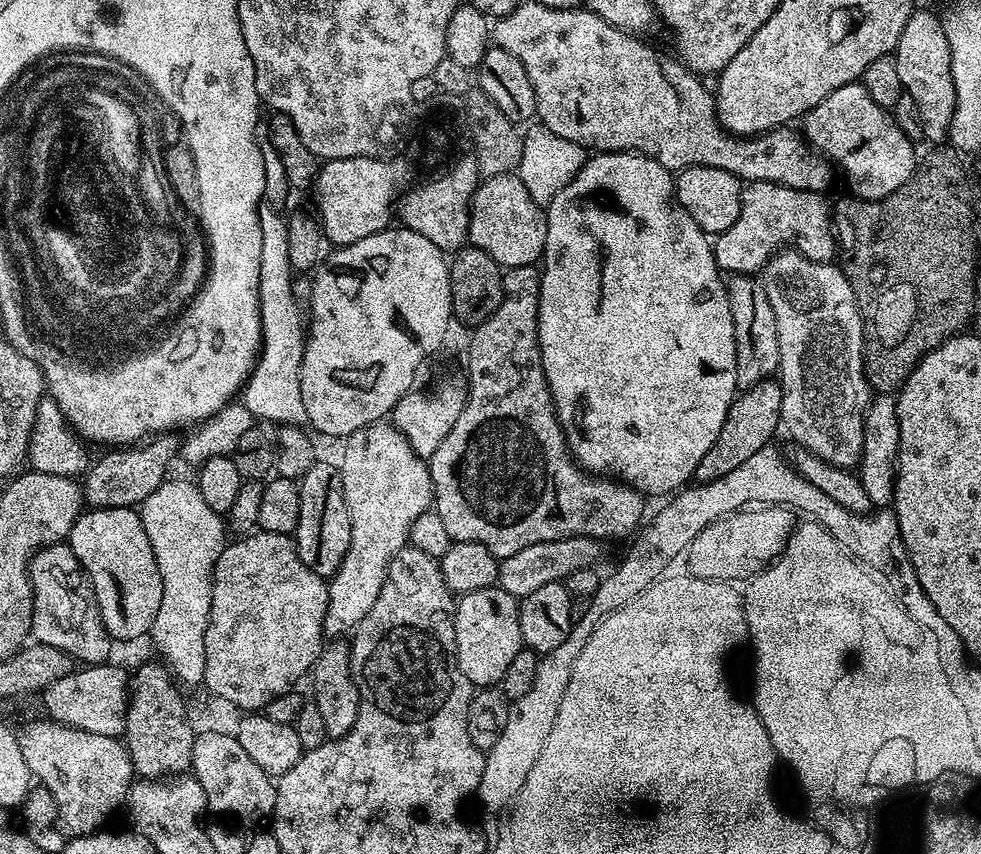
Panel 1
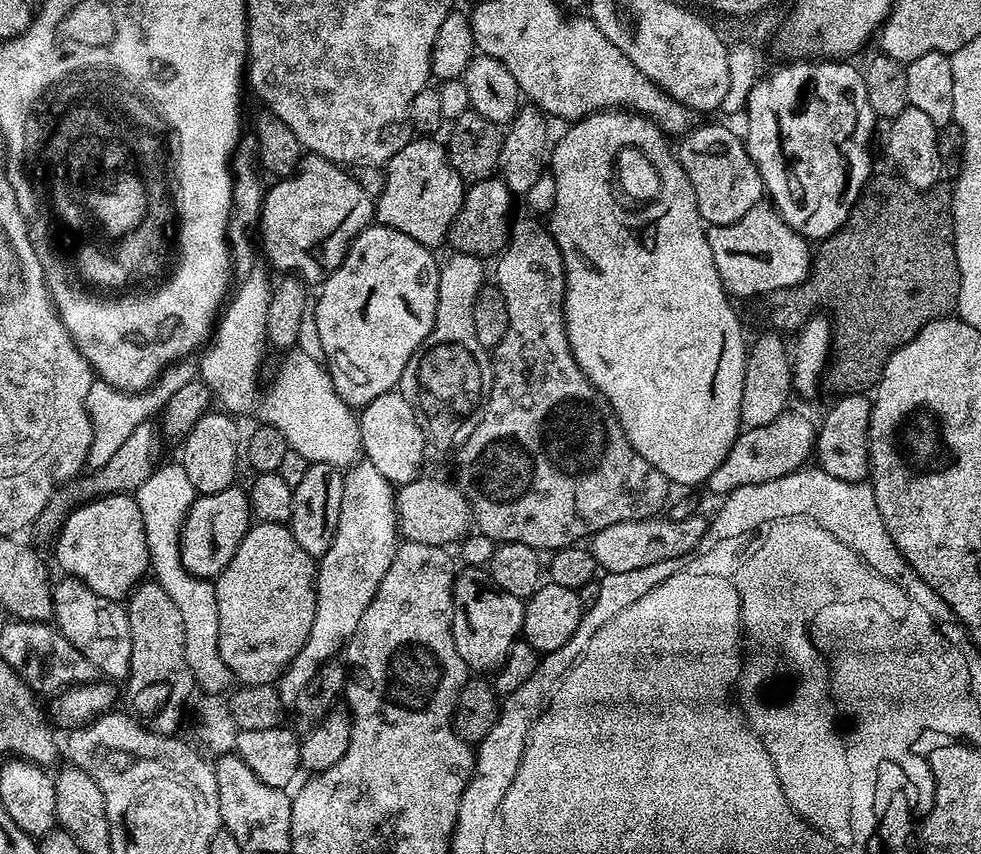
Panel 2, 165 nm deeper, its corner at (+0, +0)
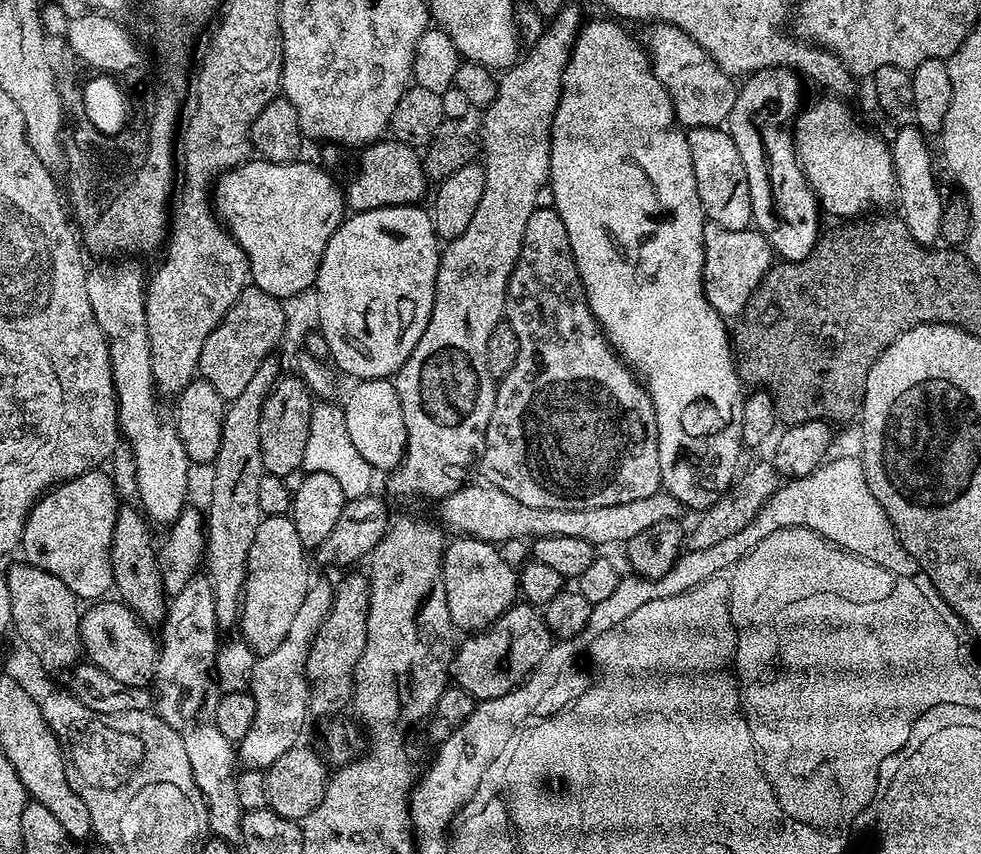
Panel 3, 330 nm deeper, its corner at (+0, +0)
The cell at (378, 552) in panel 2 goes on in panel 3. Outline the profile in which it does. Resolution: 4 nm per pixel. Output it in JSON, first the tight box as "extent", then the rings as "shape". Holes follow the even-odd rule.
{"extent":[238,580,334,770],"shape":[[[320,580],[309,583],[306,590],[306,598],[302,598],[302,607],[298,614],[294,616],[294,623],[290,625],[290,630],[286,632],[286,638],[274,646],[274,650],[263,653],[252,666],[252,678],[250,681],[250,693],[254,700],[254,718],[250,723],[250,728],[238,743],[238,760],[244,768],[254,768],[266,770],[286,750],[295,748],[300,736],[304,732],[304,723],[310,720],[308,711],[308,679],[306,678],[306,658],[310,654],[310,646],[322,626],[322,622],[328,617],[328,611],[332,605],[332,594],[334,591],[333,581]]]}

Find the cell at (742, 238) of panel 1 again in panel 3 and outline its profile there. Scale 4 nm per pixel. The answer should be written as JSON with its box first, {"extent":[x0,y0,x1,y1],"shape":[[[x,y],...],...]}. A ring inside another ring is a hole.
{"extent":[704,222,774,318],"shape":[[[711,222],[704,226],[704,293],[706,302],[725,318],[739,317],[752,292],[774,263],[772,247],[764,233],[755,227],[731,232]]]}

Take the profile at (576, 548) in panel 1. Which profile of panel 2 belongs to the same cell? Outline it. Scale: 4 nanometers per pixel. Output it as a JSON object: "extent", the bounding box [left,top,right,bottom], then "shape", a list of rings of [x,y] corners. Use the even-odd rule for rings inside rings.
{"extent":[590,513,709,573],"shape":[[[698,513],[688,520],[672,521],[667,516],[655,516],[650,519],[631,520],[630,522],[615,523],[604,530],[600,530],[590,538],[590,551],[599,569],[607,573],[630,573],[645,566],[656,565],[666,560],[680,560],[681,557],[696,550],[708,529],[709,519]]]}

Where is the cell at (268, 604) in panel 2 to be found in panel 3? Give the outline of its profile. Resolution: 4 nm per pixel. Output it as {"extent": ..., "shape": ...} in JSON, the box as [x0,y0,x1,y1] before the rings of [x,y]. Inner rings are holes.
{"extent":[238,516,310,654],"shape":[[[266,516],[261,519],[258,526],[258,534],[254,534],[254,546],[250,546],[250,554],[248,555],[248,576],[244,579],[244,594],[240,605],[240,618],[238,621],[239,635],[245,644],[252,647],[253,652],[263,654],[274,650],[274,646],[278,646],[278,642],[282,642],[282,638],[286,638],[286,632],[290,630],[290,625],[294,623],[294,616],[298,614],[298,610],[302,607],[302,598],[306,598],[306,590],[310,583],[308,577],[308,560],[310,564],[310,556],[306,551],[302,538],[298,538],[298,530],[294,530],[294,522],[288,516]]]}

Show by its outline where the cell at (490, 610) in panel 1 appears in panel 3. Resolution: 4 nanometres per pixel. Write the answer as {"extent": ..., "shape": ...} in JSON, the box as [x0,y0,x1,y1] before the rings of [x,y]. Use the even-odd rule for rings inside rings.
{"extent":[442,536,518,634],"shape":[[[456,536],[447,541],[444,549],[442,578],[446,586],[446,606],[450,606],[450,618],[461,633],[475,634],[490,627],[507,608],[518,600],[518,572],[507,565],[499,554],[497,545],[487,544],[485,540],[475,540],[469,536]]]}

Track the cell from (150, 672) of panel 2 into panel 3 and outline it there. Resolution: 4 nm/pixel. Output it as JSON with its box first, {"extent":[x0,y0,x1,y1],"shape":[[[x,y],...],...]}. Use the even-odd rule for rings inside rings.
{"extent":[112,507,166,626],"shape":[[[117,507],[112,535],[112,583],[114,592],[132,609],[136,619],[145,626],[163,625],[166,611],[166,593],[162,586],[162,574],[156,561],[157,541],[152,541],[153,529],[139,507]]]}

